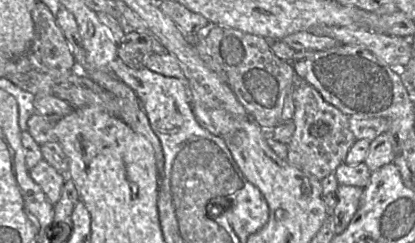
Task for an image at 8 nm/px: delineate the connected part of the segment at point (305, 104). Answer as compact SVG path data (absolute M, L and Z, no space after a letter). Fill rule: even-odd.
M299 81L293 90L295 112L292 122L295 125L293 136L288 144L287 162L322 181L345 163L348 151L356 141L349 128L349 117L335 106L326 102L311 85Z

